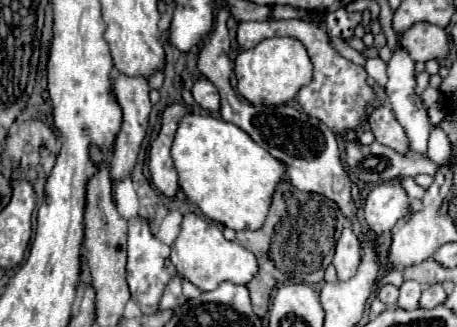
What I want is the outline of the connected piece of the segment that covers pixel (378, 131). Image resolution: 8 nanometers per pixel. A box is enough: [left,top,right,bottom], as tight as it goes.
[369,108,409,154]

